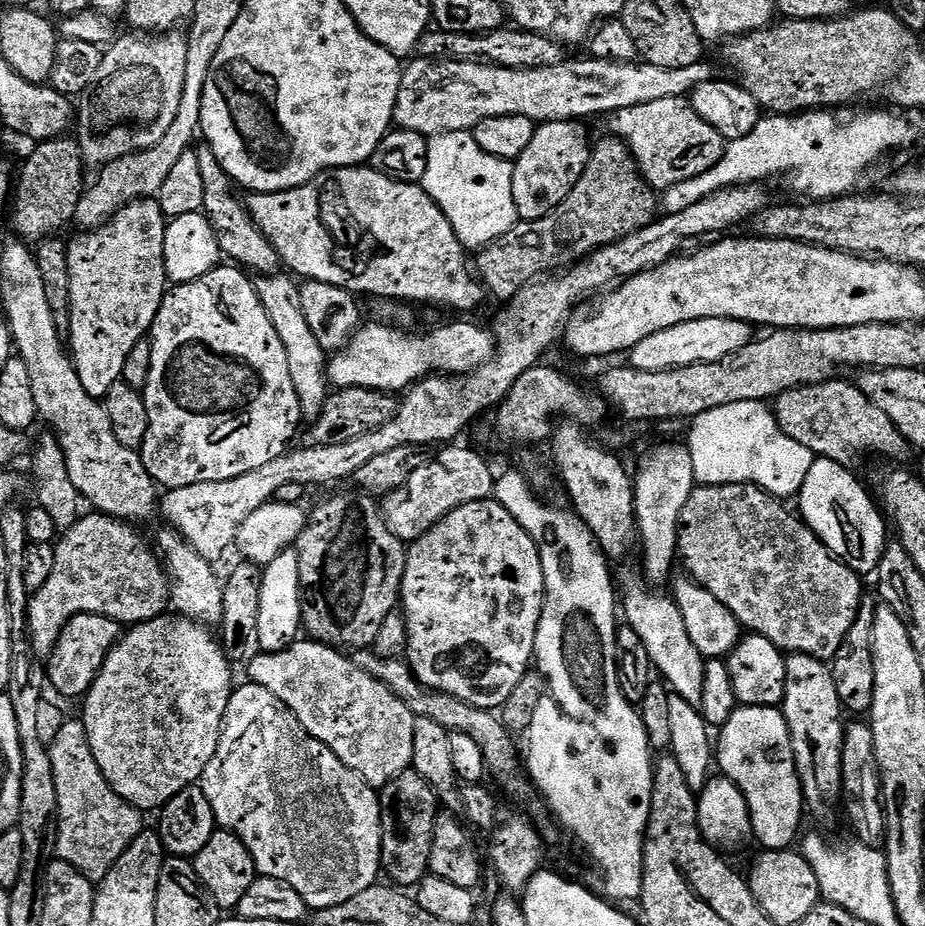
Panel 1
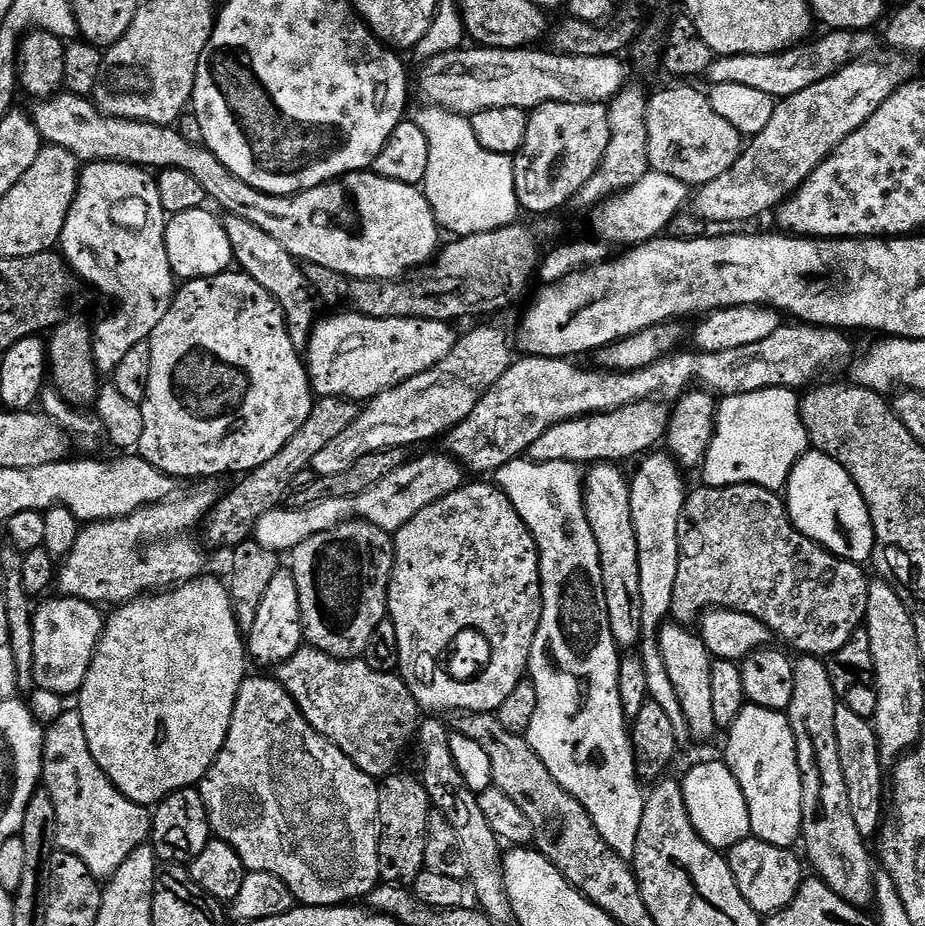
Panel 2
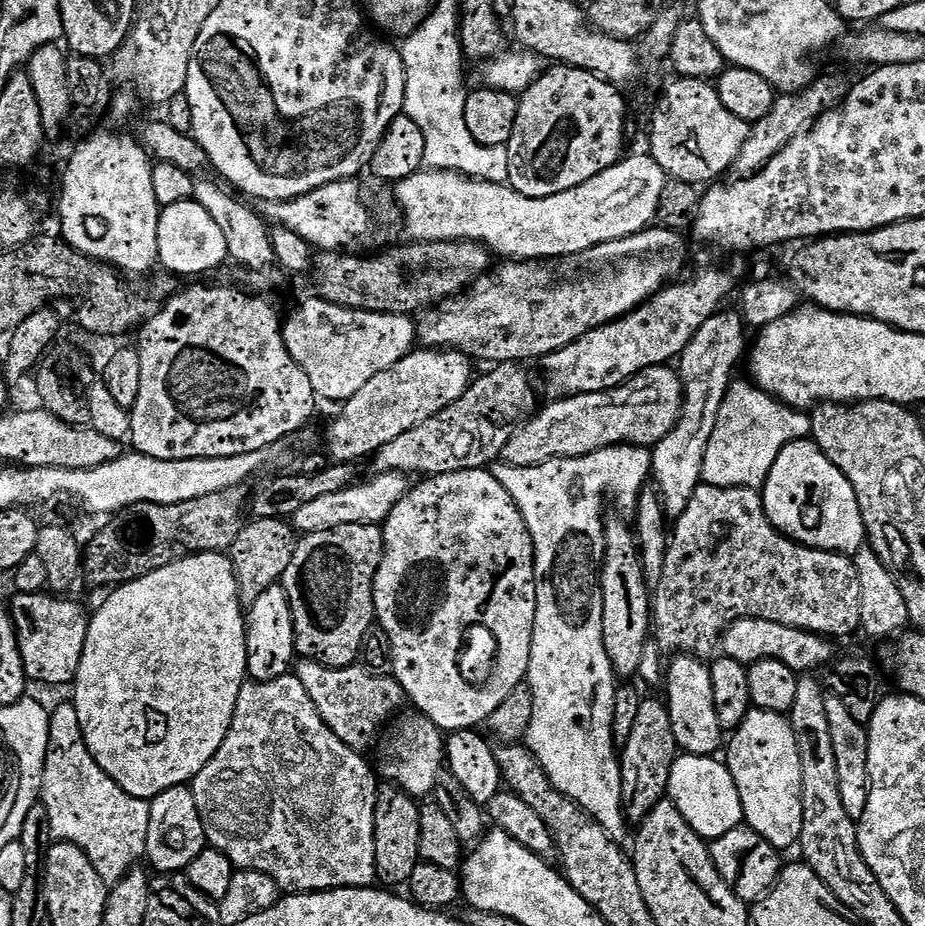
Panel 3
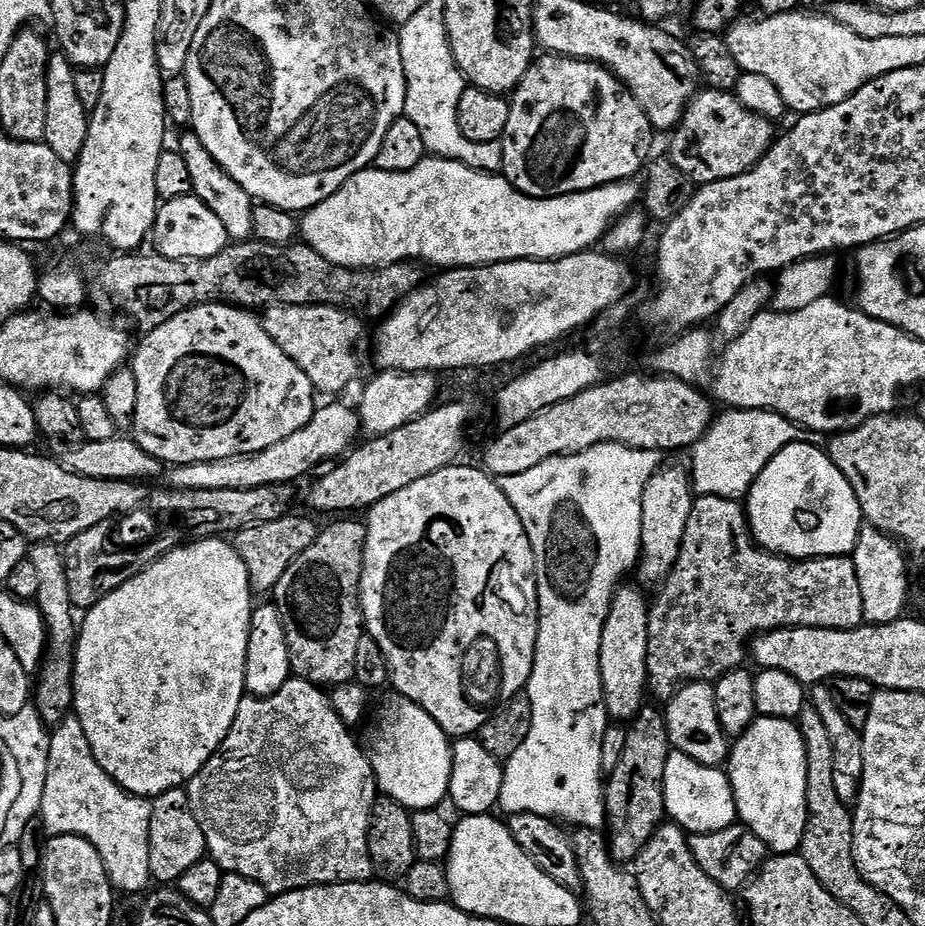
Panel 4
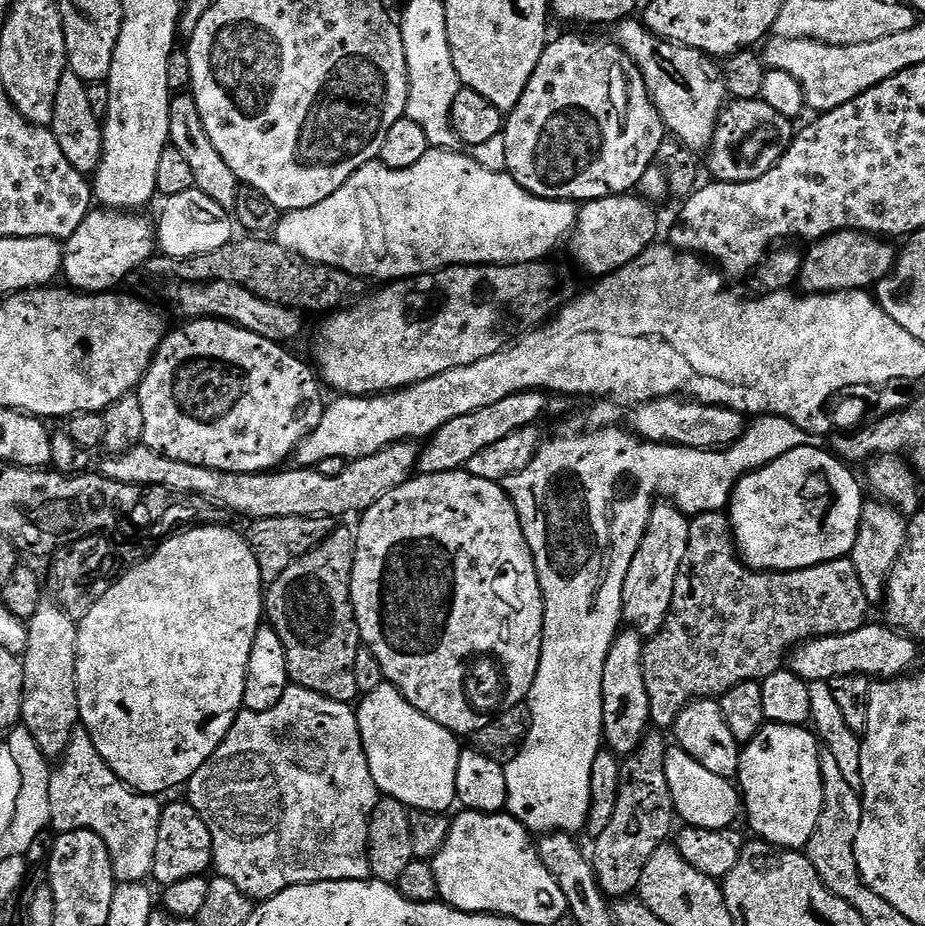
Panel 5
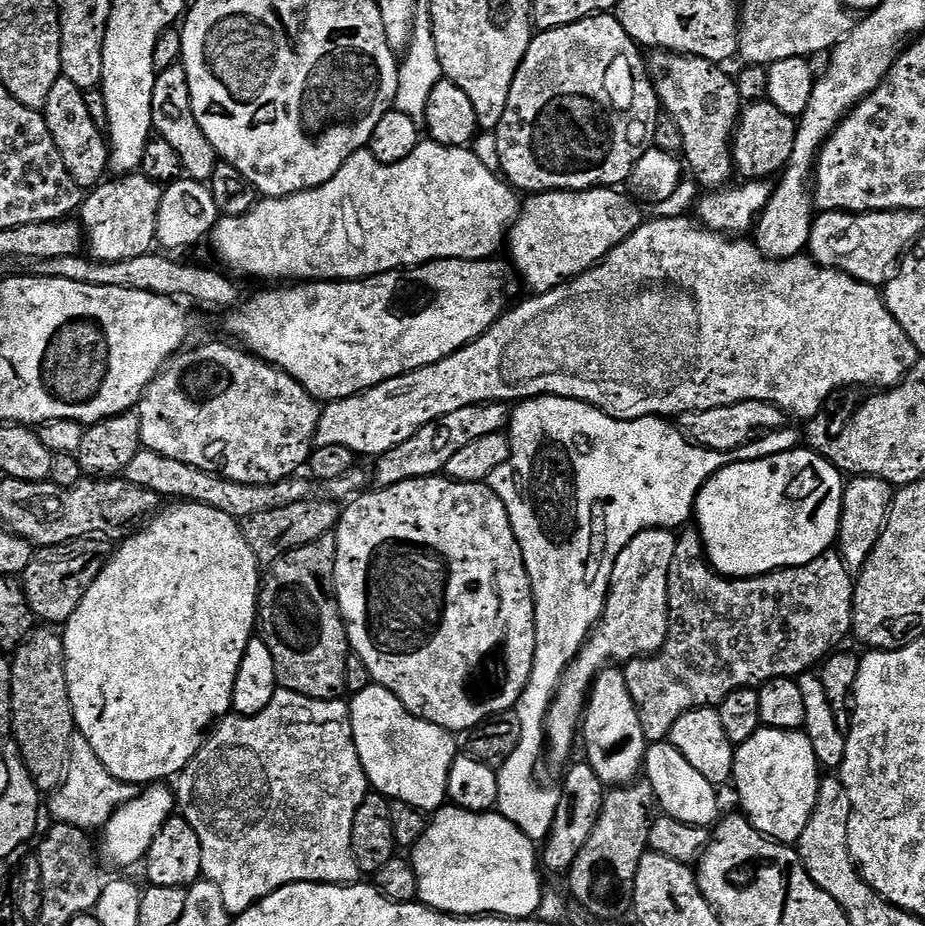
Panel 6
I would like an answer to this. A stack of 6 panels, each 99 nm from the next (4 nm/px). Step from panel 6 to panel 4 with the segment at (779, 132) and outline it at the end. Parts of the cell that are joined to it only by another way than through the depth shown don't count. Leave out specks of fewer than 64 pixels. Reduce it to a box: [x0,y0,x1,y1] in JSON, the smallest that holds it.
[670,90,774,186]

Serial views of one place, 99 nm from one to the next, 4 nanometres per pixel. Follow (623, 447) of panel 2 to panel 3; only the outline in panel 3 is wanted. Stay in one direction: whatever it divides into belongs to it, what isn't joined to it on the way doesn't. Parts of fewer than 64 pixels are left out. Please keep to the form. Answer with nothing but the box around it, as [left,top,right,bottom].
[503,366,684,470]

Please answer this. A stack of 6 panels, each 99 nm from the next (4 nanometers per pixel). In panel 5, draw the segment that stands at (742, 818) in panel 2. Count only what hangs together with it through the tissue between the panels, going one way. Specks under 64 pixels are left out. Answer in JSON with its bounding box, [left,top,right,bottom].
[664,746,742,830]

